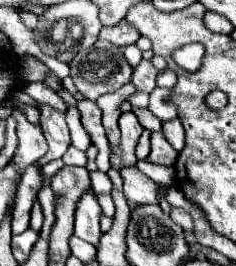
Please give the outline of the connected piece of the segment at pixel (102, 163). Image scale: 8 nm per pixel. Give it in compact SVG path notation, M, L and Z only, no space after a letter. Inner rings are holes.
M81 100L77 104L79 112L81 112L81 122L83 122L83 128L89 132L91 136L91 142L99 148L99 154L97 154L97 166L101 170L109 170L111 164L109 164L109 142L107 142L107 136L105 136L105 128L101 124L101 110L95 102L91 100Z

